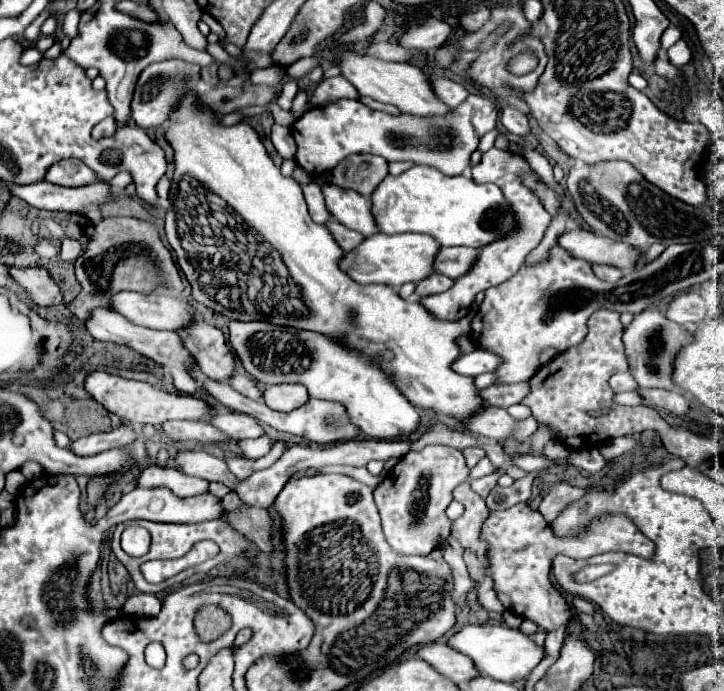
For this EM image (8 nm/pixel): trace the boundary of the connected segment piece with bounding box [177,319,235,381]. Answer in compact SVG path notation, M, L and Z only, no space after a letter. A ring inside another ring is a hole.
M201 319L201 321L191 321L187 329L181 329L177 333L185 349L189 349L191 357L207 377L217 381L227 381L233 375L235 369L233 353L225 345L225 335L217 327Z

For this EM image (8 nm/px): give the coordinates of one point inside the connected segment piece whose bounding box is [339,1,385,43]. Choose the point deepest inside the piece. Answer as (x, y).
(373, 12)

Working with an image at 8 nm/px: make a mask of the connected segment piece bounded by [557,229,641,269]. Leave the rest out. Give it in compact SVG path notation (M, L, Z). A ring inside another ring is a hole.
M571 229L561 233L557 239L557 245L561 245L577 259L583 259L589 263L617 265L619 269L633 269L641 255L639 249L611 241L587 229Z

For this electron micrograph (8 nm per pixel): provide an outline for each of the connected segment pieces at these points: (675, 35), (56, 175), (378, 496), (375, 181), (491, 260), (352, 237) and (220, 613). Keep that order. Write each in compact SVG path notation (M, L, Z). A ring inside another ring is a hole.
M669 25L669 27L663 32L660 38L661 48L667 50L669 47L674 45L679 39L681 39L682 34L679 28L674 25Z
M63 159L57 165L51 165L51 169L47 169L45 181L51 181L51 183L63 185L63 187L81 187L81 185L89 185L89 183L97 181L97 177L81 161Z
M427 445L421 451L409 451L399 459L399 463L385 475L383 483L375 487L373 497L375 505L379 507L379 515L383 521L383 533L385 541L403 555L427 555L433 549L437 549L447 535L451 533L451 521L445 515L447 505L451 503L451 491L465 483L469 479L469 467L465 465L465 459L459 449L447 447L447 445Z
M349 155L327 173L327 181L371 197L373 189L387 177L387 161L377 155Z
M495 147L485 151L481 161L471 167L471 179L473 181L495 183L503 191L505 201L511 207L511 213L515 213L515 229L505 239L493 241L491 245L483 245L479 249L479 257L475 259L475 265L471 267L471 273L465 273L465 277L455 279L451 289L443 291L443 293L437 293L437 295L431 295L431 297L419 299L419 303L427 311L431 311L433 317L439 317L441 321L463 319L467 315L467 309L473 303L473 297L479 291L485 291L487 287L499 285L501 281L507 281L509 277L513 277L519 271L519 267L525 263L525 257L541 243L541 239L543 239L543 235L545 235L553 217L551 217L551 213L547 213L547 209L543 209L543 203L539 203L539 197L535 197L535 191L527 189L521 183L521 175L529 173L529 171L531 171L529 163L523 157L519 157L517 153L507 153L503 149L495 149Z
M329 219L329 221L325 223L325 227L329 229L329 233L331 233L333 239L337 241L337 245L339 245L341 249L345 249L345 251L351 251L355 245L359 245L359 243L365 239L361 233L343 227L343 225L337 223L335 219Z
M203 605L195 615L193 625L201 641L213 641L231 627L231 617L227 611L219 609L219 605Z

